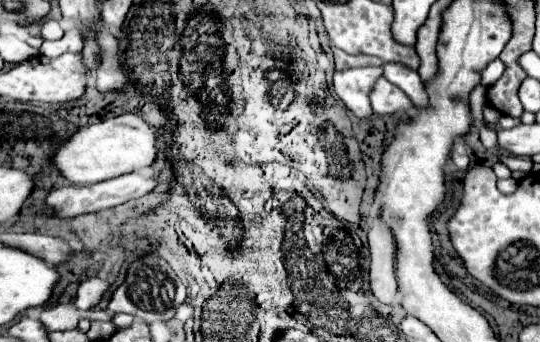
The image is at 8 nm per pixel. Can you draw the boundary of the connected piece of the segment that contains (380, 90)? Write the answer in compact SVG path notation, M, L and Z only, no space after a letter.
M381 76L373 84L373 88L369 92L369 100L371 100L373 112L379 116L391 116L399 110L407 112L413 106L413 102L405 96L405 92L399 90L397 86L393 86L389 80L385 80L385 76Z

